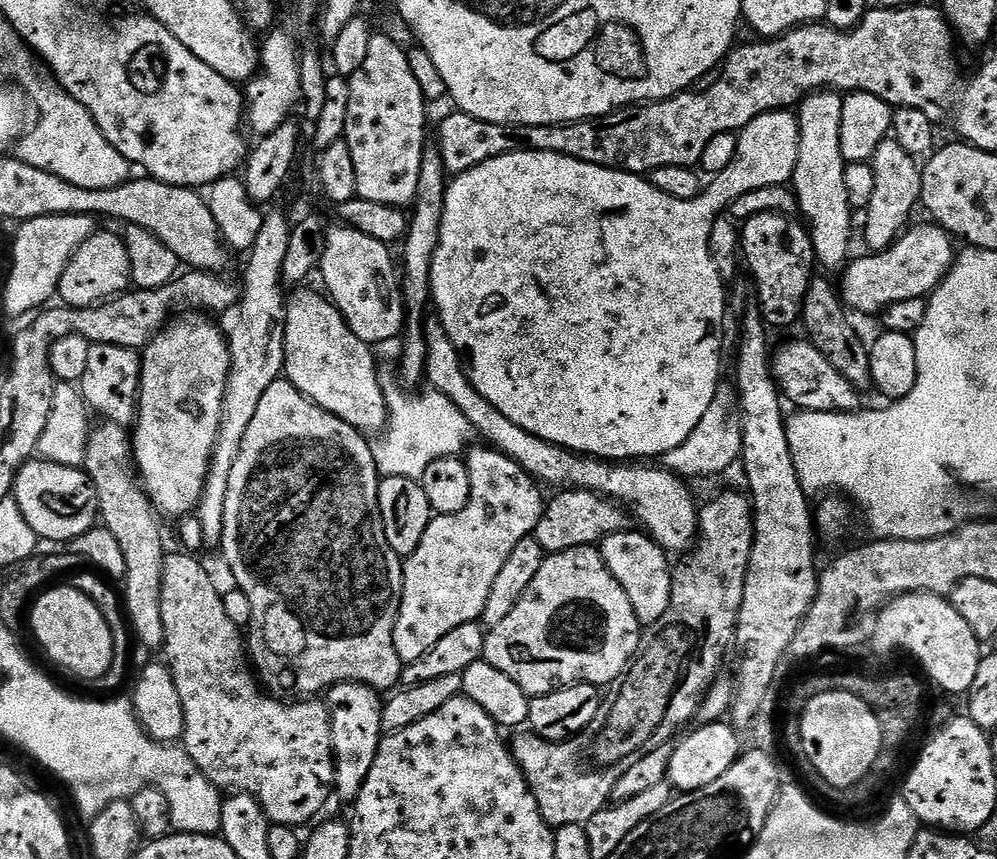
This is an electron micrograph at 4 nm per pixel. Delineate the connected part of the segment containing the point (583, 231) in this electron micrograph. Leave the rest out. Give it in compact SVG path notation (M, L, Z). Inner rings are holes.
M781 110L755 116L746 127L740 129L736 141L738 142L738 150L734 150L734 158L730 161L730 166L726 166L726 170L722 170L717 176L711 177L700 196L693 200L670 198L670 194L662 194L662 190L658 190L643 175L635 172L622 172L619 168L603 168L597 164L587 164L581 160L553 152L530 151L502 154L498 158L490 158L486 162L466 170L461 176L451 177L444 199L444 209L442 210L442 230L438 238L438 250L434 250L434 262L430 270L432 304L434 308L440 311L438 313L440 324L446 330L450 342L454 342L454 346L464 362L464 369L468 371L468 380L474 386L474 390L478 390L478 394L482 394L482 398L486 398L486 402L490 402L490 406L502 410L502 414L506 414L506 418L510 418L510 422L514 422L514 426L522 426L522 430L526 430L546 442L557 444L559 448L566 448L569 452L609 462L640 462L643 461L640 460L643 456L663 458L670 450L682 446L682 442L686 442L686 438L690 438L690 434L694 434L694 426L698 426L698 422L702 422L706 410L710 410L710 402L714 402L716 393L721 387L720 339L724 336L724 308L726 312L724 288L726 288L726 282L718 274L718 270L714 266L714 258L710 254L710 230L714 226L714 222L721 219L722 214L731 209L734 201L742 198L742 194L750 194L750 190L762 190L770 186L784 186L791 181L794 170L798 166L798 150L800 149L800 121L797 113L792 110Z

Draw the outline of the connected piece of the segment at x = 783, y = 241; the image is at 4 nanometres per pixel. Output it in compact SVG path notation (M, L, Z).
M767 212L751 216L739 229L742 260L745 265L748 263L756 283L755 299L760 299L758 307L764 323L773 329L788 328L801 319L806 290L814 275L812 264L817 263L809 229L799 219L792 219L796 218L783 212Z

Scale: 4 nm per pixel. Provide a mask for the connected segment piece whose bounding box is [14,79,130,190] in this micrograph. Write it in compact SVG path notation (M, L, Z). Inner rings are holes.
M48 80L38 81L36 89L30 92L31 103L35 111L36 108L40 111L40 117L37 120L35 117L34 123L15 145L15 159L38 166L38 170L58 174L58 178L66 178L66 182L86 190L110 190L126 183L130 179L128 160L106 142L88 109L83 108L65 88Z

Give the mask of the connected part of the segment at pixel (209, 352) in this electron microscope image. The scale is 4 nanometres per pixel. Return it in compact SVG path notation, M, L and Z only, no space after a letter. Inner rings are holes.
M204 314L177 315L167 327L150 341L148 347L143 349L142 352L143 364L141 366L138 411L134 423L134 431L136 430L136 433L133 431L130 436L132 441L132 455L144 495L148 497L157 513L163 514L165 517L168 515L176 516L175 518L183 518L195 513L196 507L200 504L200 499L204 497L204 488L208 484L208 474L212 471L212 451L220 433L220 423L222 422L222 414L224 413L224 395L228 389L228 375L230 374L230 366L232 365L230 350L228 349L228 336L225 333L220 333L219 326L212 320L215 319L209 318Z

